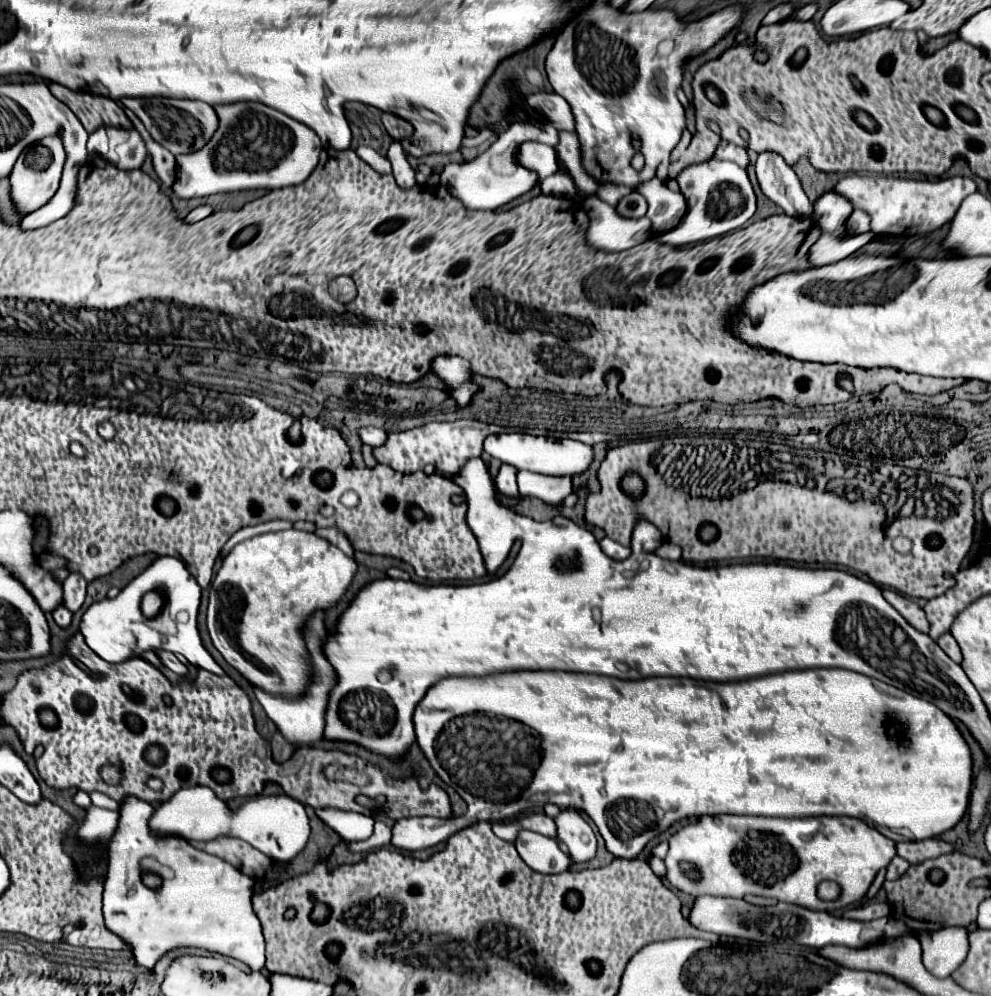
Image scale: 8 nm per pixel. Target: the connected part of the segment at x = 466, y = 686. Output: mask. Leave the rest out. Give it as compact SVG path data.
M813 668L797 672L781 672L741 682L705 682L693 678L643 678L643 680L619 680L599 674L579 674L561 670L521 670L521 672L499 672L481 678L449 676L433 684L425 698L417 704L415 716L417 744L437 772L437 776L465 798L469 804L467 814L453 819L435 817L410 817L397 820L393 826L393 846L403 850L431 848L461 828L475 822L499 822L515 816L517 812L533 806L557 804L559 808L583 810L599 828L607 850L617 858L635 858L647 842L665 832L673 822L691 816L713 816L713 814L753 814L753 816L781 816L781 818L803 818L803 816L855 816L867 824L879 828L885 836L895 842L901 840L925 840L953 828L965 814L971 790L971 752L953 720L945 716L935 704L911 696L885 682L861 676L851 670L839 668Z

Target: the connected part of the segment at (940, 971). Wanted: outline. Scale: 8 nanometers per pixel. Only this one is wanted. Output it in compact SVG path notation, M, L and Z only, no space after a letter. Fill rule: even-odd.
M963 926L941 928L933 934L919 932L917 938L923 946L923 966L937 978L951 976L951 972L967 958L969 940L967 928Z

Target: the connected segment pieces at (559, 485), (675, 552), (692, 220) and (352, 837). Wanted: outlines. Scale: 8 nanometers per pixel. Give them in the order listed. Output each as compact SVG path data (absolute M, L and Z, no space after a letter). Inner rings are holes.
M519 470L517 472L519 490L531 492L531 496L541 498L543 502L561 502L567 494L573 492L571 478L553 478L547 474L533 474Z
M671 542L663 544L663 546L657 550L657 554L659 554L661 558L667 558L667 560L681 560L681 548L679 548L677 544L671 544Z
M711 158L709 162L699 162L699 164L687 166L685 170L681 170L681 174L675 180L679 182L681 194L687 194L687 214L673 232L663 234L665 244L679 242L681 246L685 246L685 244L711 240L711 238L717 238L717 236L723 236L727 232L741 228L755 214L755 192L751 188L747 172L729 160ZM729 192L739 194L739 198L741 198L739 208L729 206L729 200L727 200ZM675 234L679 236L679 240L675 240L675 238L669 240Z
M319 808L315 812L345 842L359 842L373 834L373 818L371 816L353 814L353 812L327 812L323 808Z

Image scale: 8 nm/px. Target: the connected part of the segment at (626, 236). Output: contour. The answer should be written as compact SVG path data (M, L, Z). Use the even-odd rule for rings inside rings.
M591 196L591 206L585 206L585 212L591 218L587 242L593 244L597 250L621 252L653 238L647 216L639 220L623 218L615 212L613 206L605 204L597 196Z

